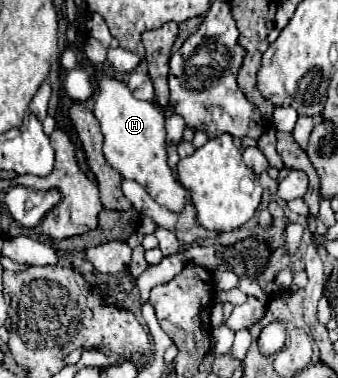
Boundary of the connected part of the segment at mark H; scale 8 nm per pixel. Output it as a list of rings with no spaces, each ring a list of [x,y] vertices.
[[[95,72],[97,94],[95,94],[95,118],[101,122],[101,132],[105,136],[103,154],[109,166],[113,166],[123,178],[139,182],[147,194],[165,206],[167,210],[181,214],[183,208],[191,202],[191,190],[175,178],[173,170],[167,164],[165,150],[165,116],[153,102],[137,100],[131,90],[103,72]]]

